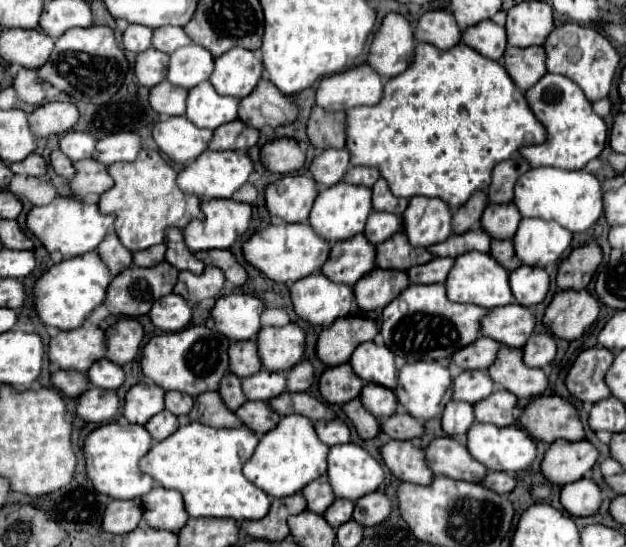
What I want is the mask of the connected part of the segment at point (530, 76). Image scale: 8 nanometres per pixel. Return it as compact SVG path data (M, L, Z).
M509 46L507 54L503 56L505 68L521 92L529 90L543 78L543 74L547 72L545 60L547 54L543 46L529 46L529 48Z

